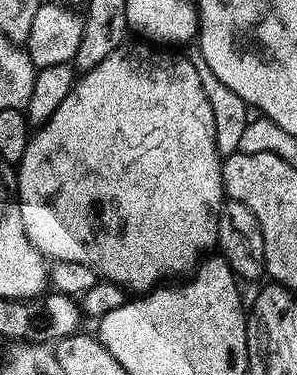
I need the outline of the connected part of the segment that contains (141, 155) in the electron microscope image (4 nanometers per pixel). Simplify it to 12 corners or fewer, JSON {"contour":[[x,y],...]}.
{"contour":[[123,43],[16,164],[24,233],[127,292],[224,202],[193,58]]}

